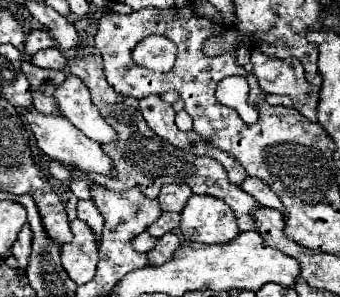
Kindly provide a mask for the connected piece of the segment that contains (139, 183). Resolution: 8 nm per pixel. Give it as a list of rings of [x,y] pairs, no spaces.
[[[82,47],[76,57],[72,57],[68,61],[70,73],[78,75],[86,87],[90,89],[92,95],[92,103],[96,105],[98,113],[104,117],[104,121],[108,125],[114,127],[116,131],[116,141],[102,145],[102,151],[112,159],[114,163],[114,175],[106,177],[106,175],[90,175],[86,173],[86,177],[90,177],[92,181],[104,185],[106,189],[114,189],[114,191],[126,191],[132,187],[142,187],[142,191],[150,197],[156,199],[160,195],[160,189],[166,183],[186,183],[192,187],[192,191],[196,195],[212,195],[222,199],[224,203],[228,203],[238,219],[238,227],[240,231],[252,231],[254,229],[254,219],[250,219],[250,207],[260,207],[254,197],[246,195],[238,185],[232,185],[228,181],[228,175],[224,171],[224,167],[212,159],[212,157],[198,157],[192,153],[186,153],[178,147],[172,147],[170,143],[166,143],[162,137],[158,137],[144,121],[138,101],[134,97],[128,95],[120,95],[116,93],[104,79],[104,69],[102,69],[102,55],[96,47]]]

